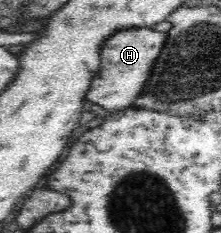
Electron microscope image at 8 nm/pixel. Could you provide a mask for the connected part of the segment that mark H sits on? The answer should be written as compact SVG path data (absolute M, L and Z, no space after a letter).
M150 28L124 29L110 36L106 44L102 44L100 58L102 66L94 74L94 82L86 94L86 100L98 104L106 110L122 110L132 104L134 98L140 96L142 88L147 85L154 62L162 52L166 42L166 33Z

